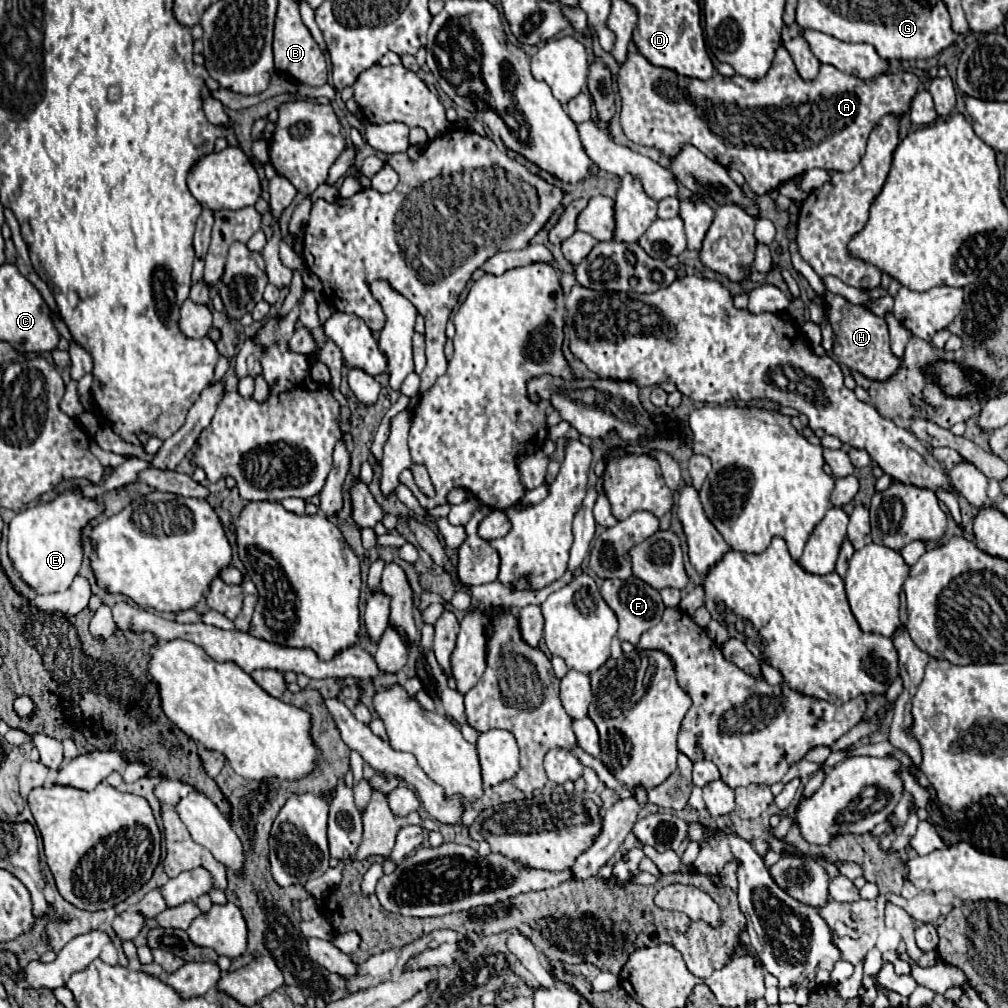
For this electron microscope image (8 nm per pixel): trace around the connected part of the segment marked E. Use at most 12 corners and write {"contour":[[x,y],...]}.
{"contour":[[79,490],[17,512],[9,560],[37,594],[67,590],[81,528],[101,506]]}

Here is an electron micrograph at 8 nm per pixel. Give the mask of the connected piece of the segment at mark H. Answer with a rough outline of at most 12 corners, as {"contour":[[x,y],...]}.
{"contour":[[833,292],[823,296],[833,356],[883,382],[901,358],[887,322]]}

